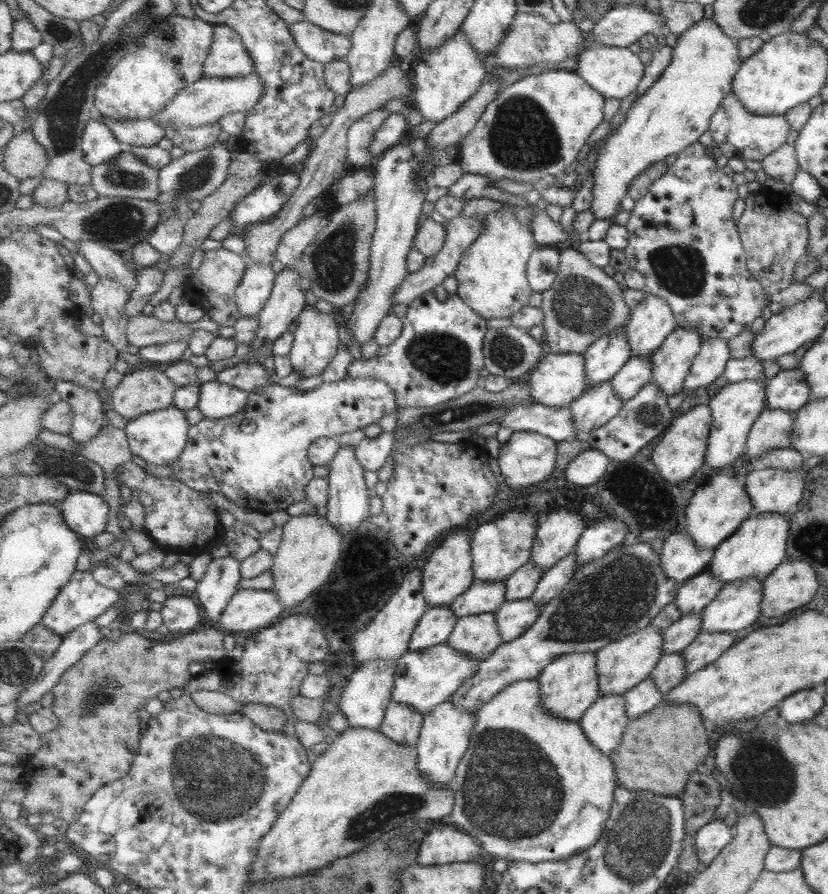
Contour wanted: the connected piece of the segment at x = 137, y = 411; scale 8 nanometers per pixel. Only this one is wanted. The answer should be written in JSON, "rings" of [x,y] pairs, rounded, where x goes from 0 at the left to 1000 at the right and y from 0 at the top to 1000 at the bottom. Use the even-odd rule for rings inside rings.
{"rings":[[[185,411],[165,413],[151,419],[135,440],[133,456],[159,472],[174,463],[209,455],[215,436],[202,415]]]}

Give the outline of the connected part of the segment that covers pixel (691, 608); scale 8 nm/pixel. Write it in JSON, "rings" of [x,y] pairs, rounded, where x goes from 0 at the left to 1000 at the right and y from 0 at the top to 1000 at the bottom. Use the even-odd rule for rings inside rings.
{"rings":[[[853,635],[847,643],[821,654],[816,673],[827,688],[845,688],[864,671],[873,654],[874,651],[866,648],[859,638]]]}

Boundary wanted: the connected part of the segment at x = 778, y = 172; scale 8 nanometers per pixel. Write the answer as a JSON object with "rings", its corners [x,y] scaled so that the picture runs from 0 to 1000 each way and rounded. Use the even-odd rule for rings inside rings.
{"rings":[[[947,160],[940,168],[928,171],[928,174],[919,179],[919,183],[926,197],[947,204],[952,210],[966,189],[960,166],[952,160]]]}

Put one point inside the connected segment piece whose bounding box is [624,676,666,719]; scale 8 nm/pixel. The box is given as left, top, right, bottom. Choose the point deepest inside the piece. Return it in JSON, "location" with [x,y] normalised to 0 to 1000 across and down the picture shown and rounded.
{"location":[777,782]}

